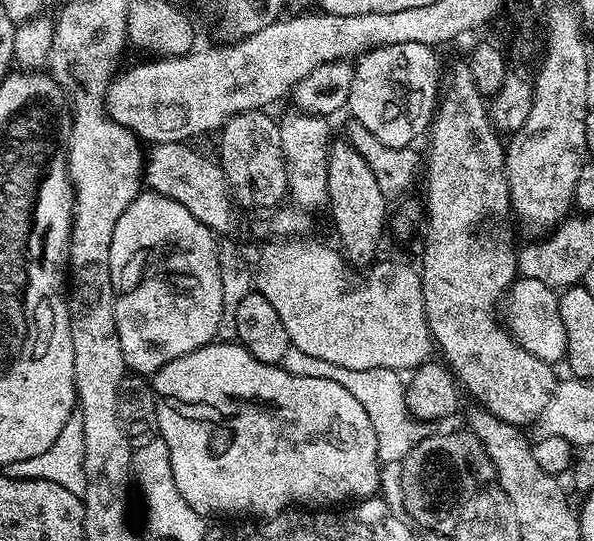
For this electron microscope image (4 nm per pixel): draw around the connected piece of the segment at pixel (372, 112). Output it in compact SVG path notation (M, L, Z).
M399 43L379 46L367 51L354 63L355 75L351 91L347 97L350 117L365 124L381 144L390 146L411 146L419 133L430 127L431 119L437 109L437 95L441 90L441 70L435 59L436 51L430 46L419 43Z

